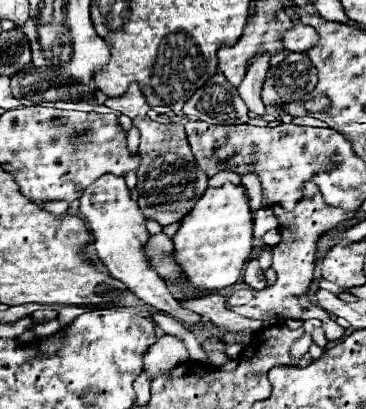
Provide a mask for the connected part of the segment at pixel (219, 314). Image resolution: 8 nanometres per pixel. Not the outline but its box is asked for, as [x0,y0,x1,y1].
[182,293,262,331]

